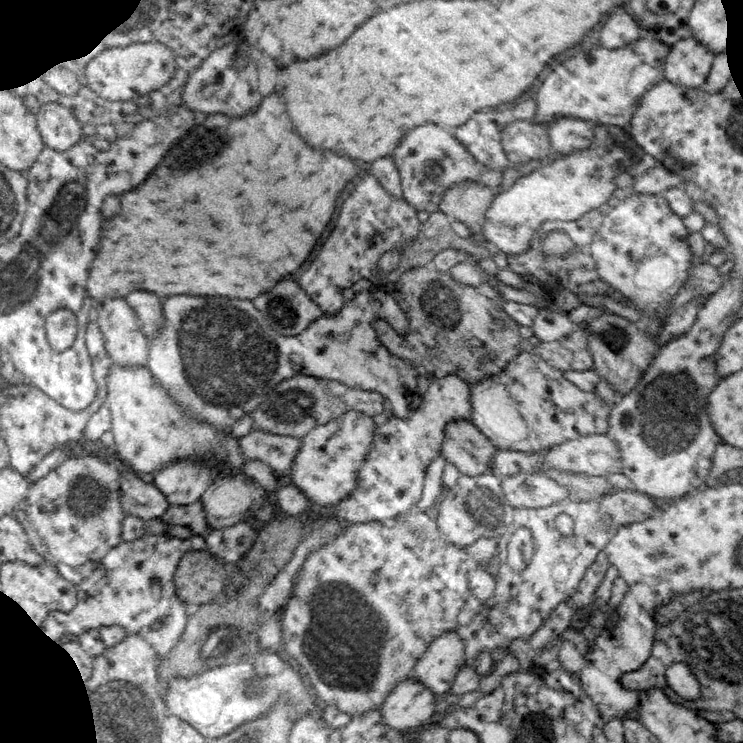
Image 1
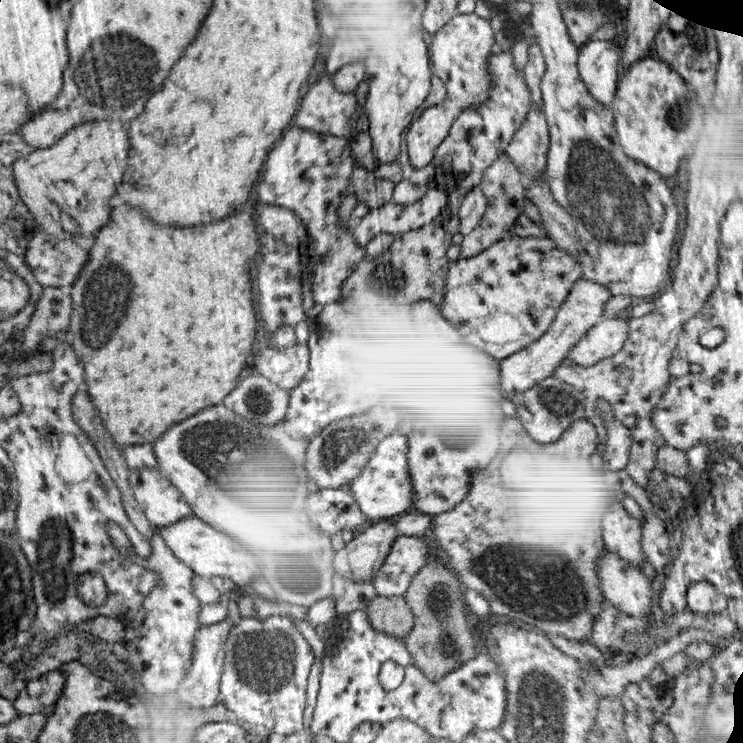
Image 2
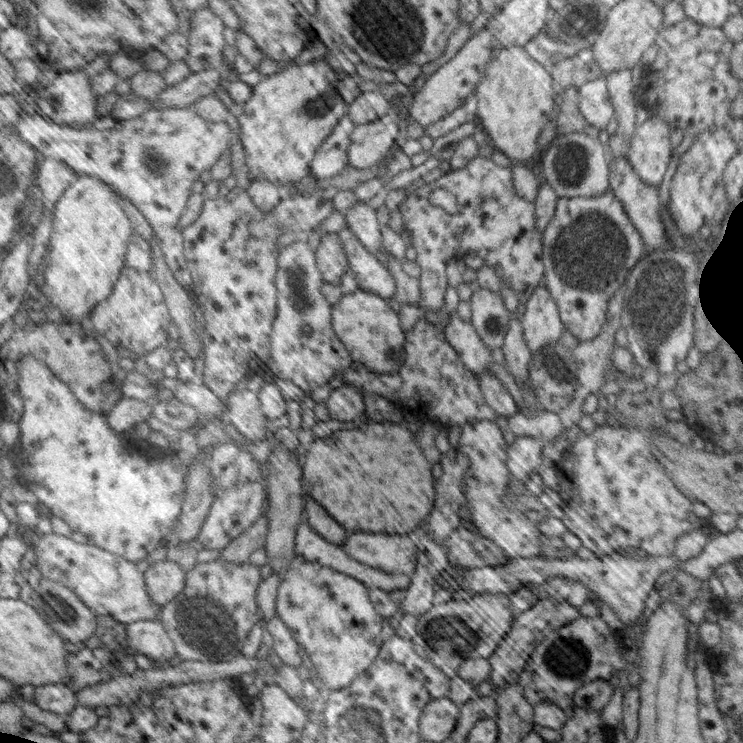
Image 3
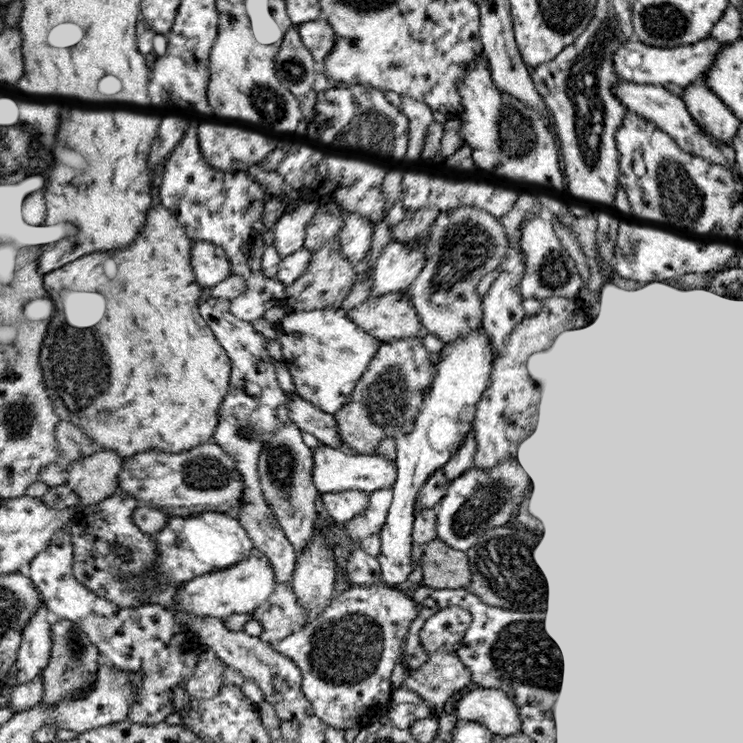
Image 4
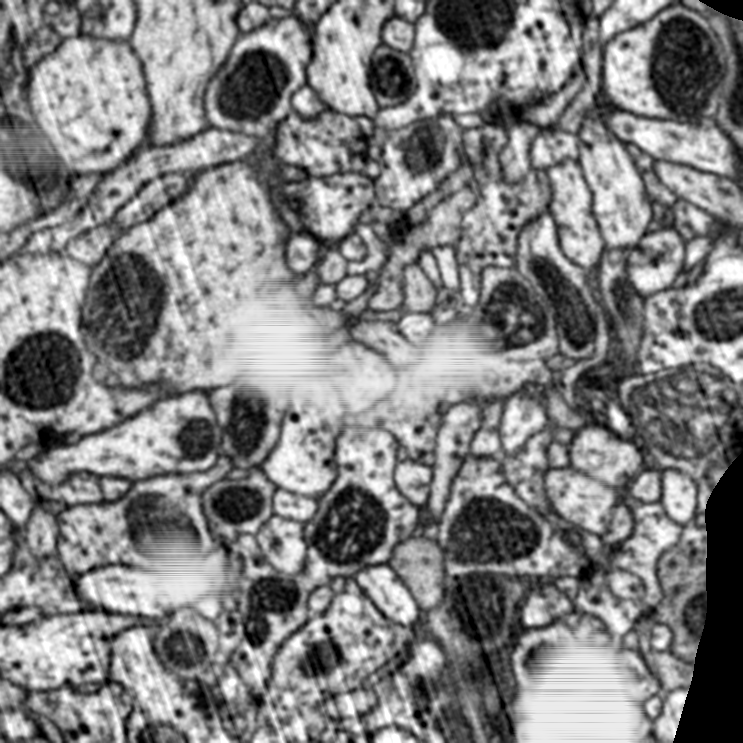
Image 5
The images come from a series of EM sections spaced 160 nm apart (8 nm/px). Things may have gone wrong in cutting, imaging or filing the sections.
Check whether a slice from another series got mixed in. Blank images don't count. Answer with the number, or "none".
3

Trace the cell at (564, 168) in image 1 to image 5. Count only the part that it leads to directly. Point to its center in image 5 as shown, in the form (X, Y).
(347, 37)

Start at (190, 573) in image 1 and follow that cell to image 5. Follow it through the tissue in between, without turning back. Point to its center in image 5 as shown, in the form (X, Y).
(419, 562)

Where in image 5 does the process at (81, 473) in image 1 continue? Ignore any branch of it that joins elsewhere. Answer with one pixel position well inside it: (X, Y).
(332, 655)

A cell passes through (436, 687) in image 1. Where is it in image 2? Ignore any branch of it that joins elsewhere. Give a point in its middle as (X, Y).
(621, 531)

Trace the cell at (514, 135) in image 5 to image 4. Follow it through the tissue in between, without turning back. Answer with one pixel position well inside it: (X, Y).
(325, 285)

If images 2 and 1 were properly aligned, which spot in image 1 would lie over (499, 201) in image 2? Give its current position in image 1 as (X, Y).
(577, 348)

